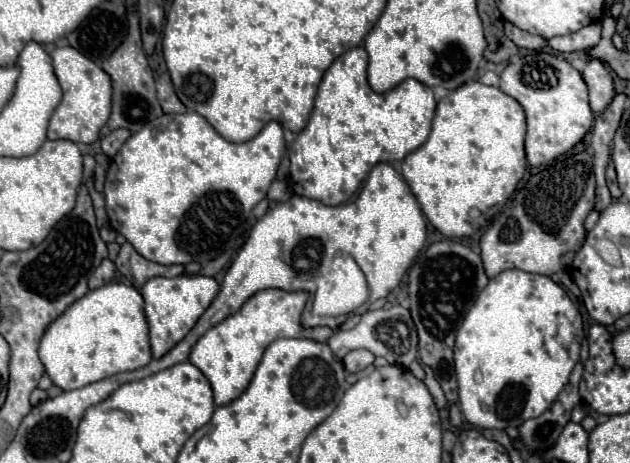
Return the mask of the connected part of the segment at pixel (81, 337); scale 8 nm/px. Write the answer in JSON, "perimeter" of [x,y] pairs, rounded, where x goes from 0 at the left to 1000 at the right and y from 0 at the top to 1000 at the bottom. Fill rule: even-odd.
{"perimeter":[[[173,611],[141,629],[75,706],[62,771],[81,823],[103,844],[230,793],[240,780],[240,749],[224,633],[195,611]]]}

